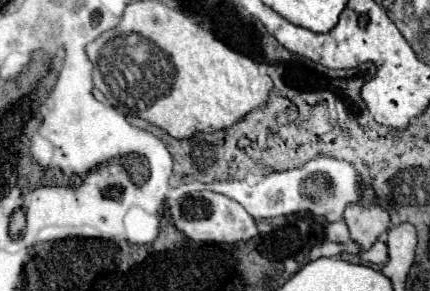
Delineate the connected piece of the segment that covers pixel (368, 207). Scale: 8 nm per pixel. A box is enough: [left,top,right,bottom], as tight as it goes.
[344,190,388,250]

